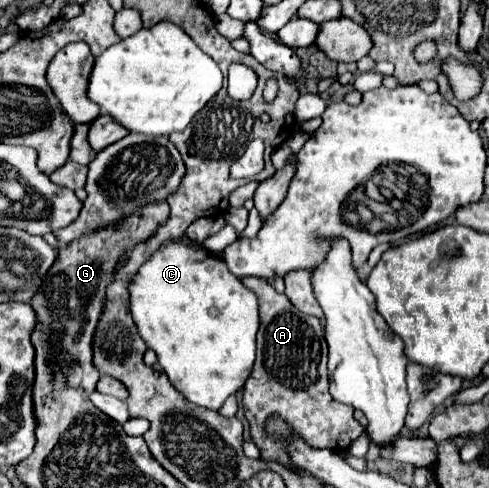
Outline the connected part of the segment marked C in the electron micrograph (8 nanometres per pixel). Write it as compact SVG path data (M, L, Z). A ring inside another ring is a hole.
M171 242L157 250L135 274L131 286L131 314L139 328L139 336L157 354L163 372L171 384L193 404L219 410L223 402L243 388L255 362L255 334L259 328L257 296L233 276L227 264L213 252Z

